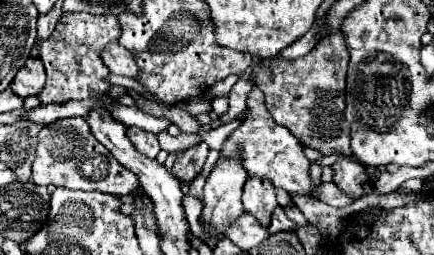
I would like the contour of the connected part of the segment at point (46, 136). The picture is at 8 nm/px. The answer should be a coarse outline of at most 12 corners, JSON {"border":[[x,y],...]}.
{"border":[[83,117],[37,135],[35,185],[137,191]]}

